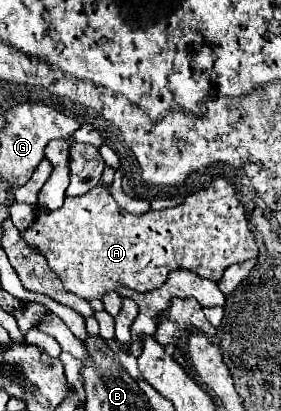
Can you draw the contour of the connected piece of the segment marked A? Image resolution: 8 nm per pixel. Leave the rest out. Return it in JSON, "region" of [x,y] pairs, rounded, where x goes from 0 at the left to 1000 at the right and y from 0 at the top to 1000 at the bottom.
{"region":[[[769,431],[733,460],[662,479],[662,489],[633,504],[527,513],[512,523],[470,523],[427,509],[391,474],[391,460],[370,450],[342,450],[306,474],[235,479],[228,499],[199,513],[128,509],[121,538],[100,557],[71,562],[71,572],[107,601],[164,625],[178,655],[228,689],[228,703],[299,727],[349,727],[384,708],[413,708],[413,698],[456,698],[491,713],[527,713],[577,698],[598,664],[626,655],[669,655],[726,679],[776,689],[819,645],[911,630],[925,616],[911,582],[883,552],[875,509],[854,494],[833,455],[797,431]]]}

